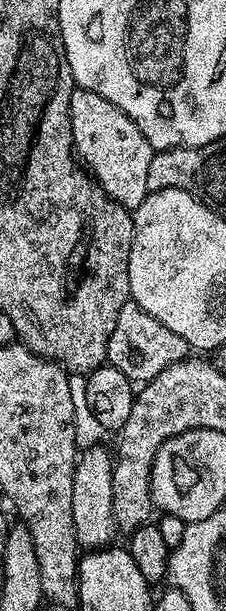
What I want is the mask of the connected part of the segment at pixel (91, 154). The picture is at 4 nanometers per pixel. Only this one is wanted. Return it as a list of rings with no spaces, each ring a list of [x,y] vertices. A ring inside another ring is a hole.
[[[74,89],[69,104],[71,116],[71,136],[73,137],[73,153],[80,165],[91,175],[108,198],[114,198],[119,205],[133,212],[151,192],[147,188],[147,168],[155,153],[151,143],[139,132],[139,128],[111,100],[99,96],[90,90]]]

